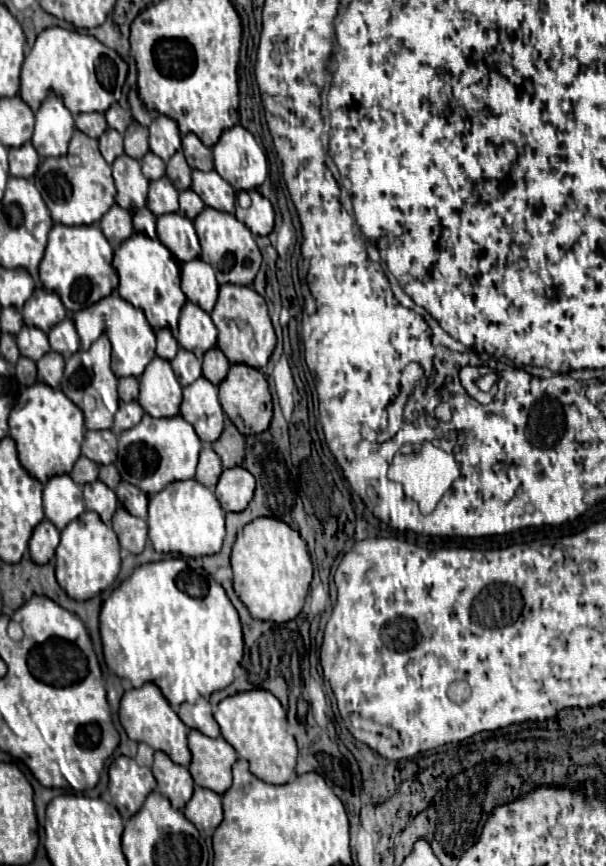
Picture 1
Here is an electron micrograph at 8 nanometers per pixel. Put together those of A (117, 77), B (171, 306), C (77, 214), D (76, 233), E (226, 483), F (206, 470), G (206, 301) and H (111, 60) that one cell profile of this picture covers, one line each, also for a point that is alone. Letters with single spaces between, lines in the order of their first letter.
A H
B
C
D
E
F
G

